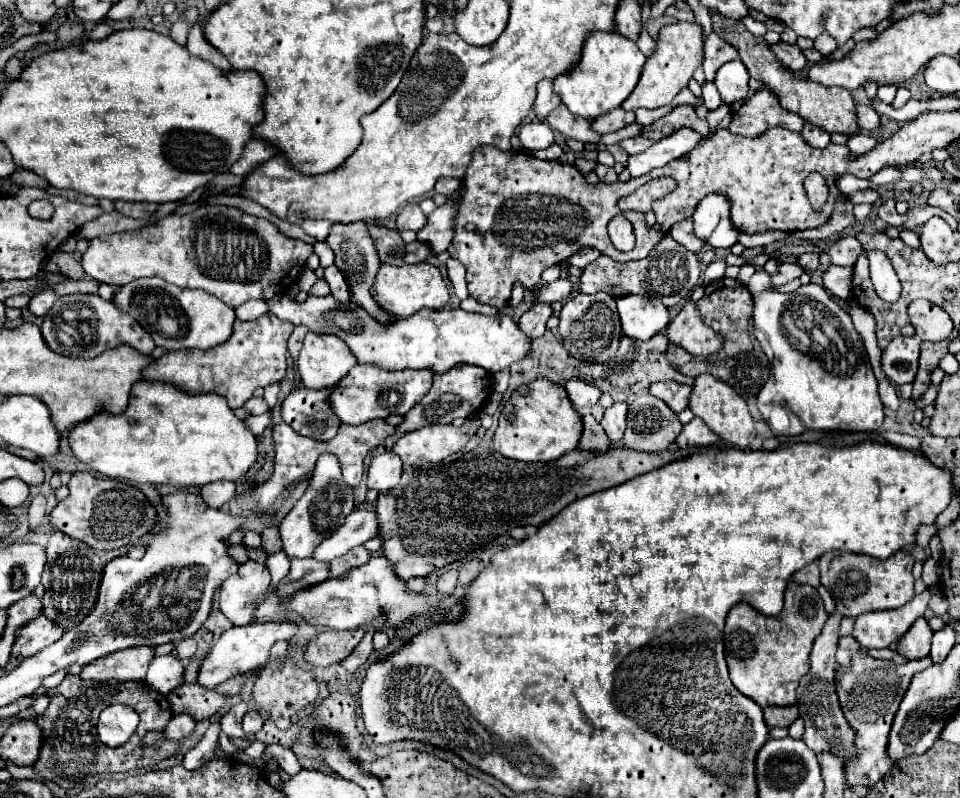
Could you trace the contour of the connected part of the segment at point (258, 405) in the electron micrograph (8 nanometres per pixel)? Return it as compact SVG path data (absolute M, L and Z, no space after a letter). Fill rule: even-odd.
M252 397L248 399L248 403L244 403L244 409L250 413L250 415L262 415L266 411L270 411L270 407L266 405L266 401L262 397Z

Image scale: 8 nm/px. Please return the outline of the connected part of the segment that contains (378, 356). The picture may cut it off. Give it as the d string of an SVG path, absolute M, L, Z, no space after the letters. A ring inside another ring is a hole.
M278 295L278 299L268 301L268 309L282 321L304 325L310 333L338 335L354 353L358 363L376 365L384 371L432 369L434 373L446 373L458 363L470 363L496 373L524 359L530 349L530 339L520 331L512 317L504 313L490 317L468 313L464 309L440 309L416 311L416 315L410 315L408 319L392 319L382 323L368 315L368 311L364 313L356 303L336 303L332 295L306 297L302 303L288 295Z

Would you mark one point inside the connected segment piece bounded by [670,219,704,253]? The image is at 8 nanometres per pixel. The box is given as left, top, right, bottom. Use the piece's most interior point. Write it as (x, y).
(682, 232)

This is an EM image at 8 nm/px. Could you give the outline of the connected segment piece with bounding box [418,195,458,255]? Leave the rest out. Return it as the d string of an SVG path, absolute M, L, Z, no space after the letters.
M454 195L446 205L436 207L430 215L428 215L428 223L418 231L418 241L428 245L432 249L432 255L438 255L442 251L448 249L448 245L454 239L454 203L456 203L458 195Z

